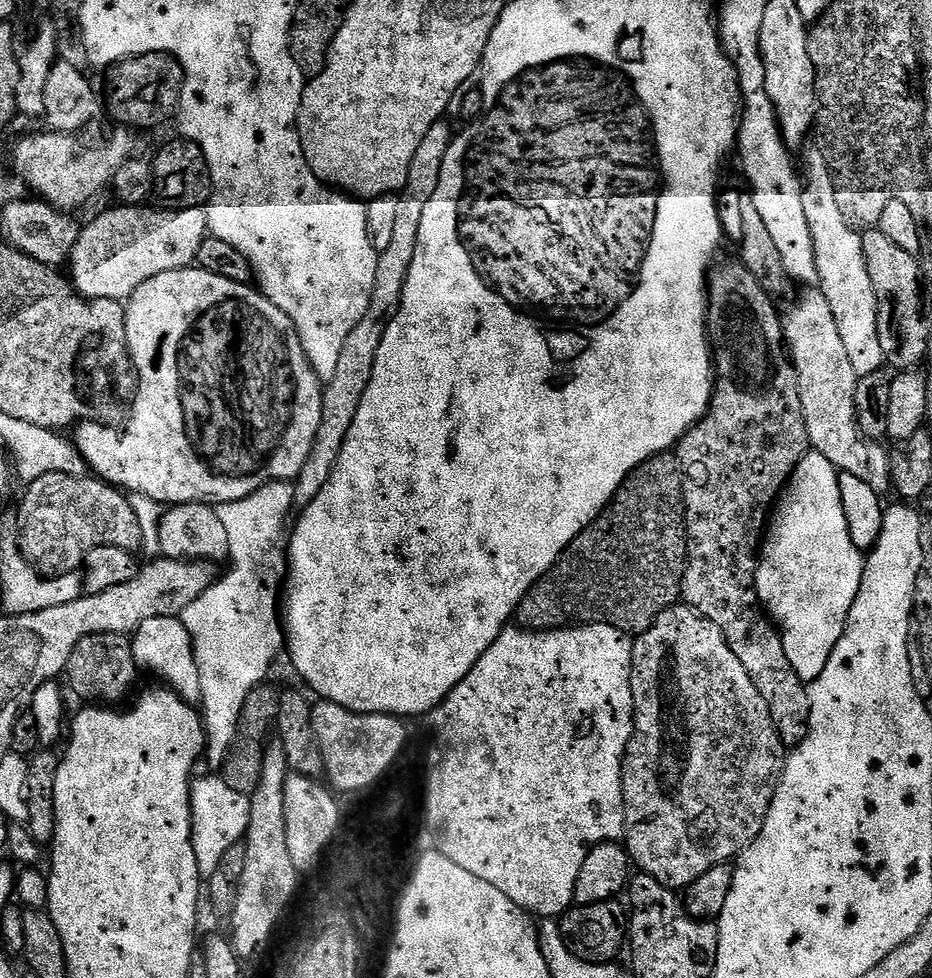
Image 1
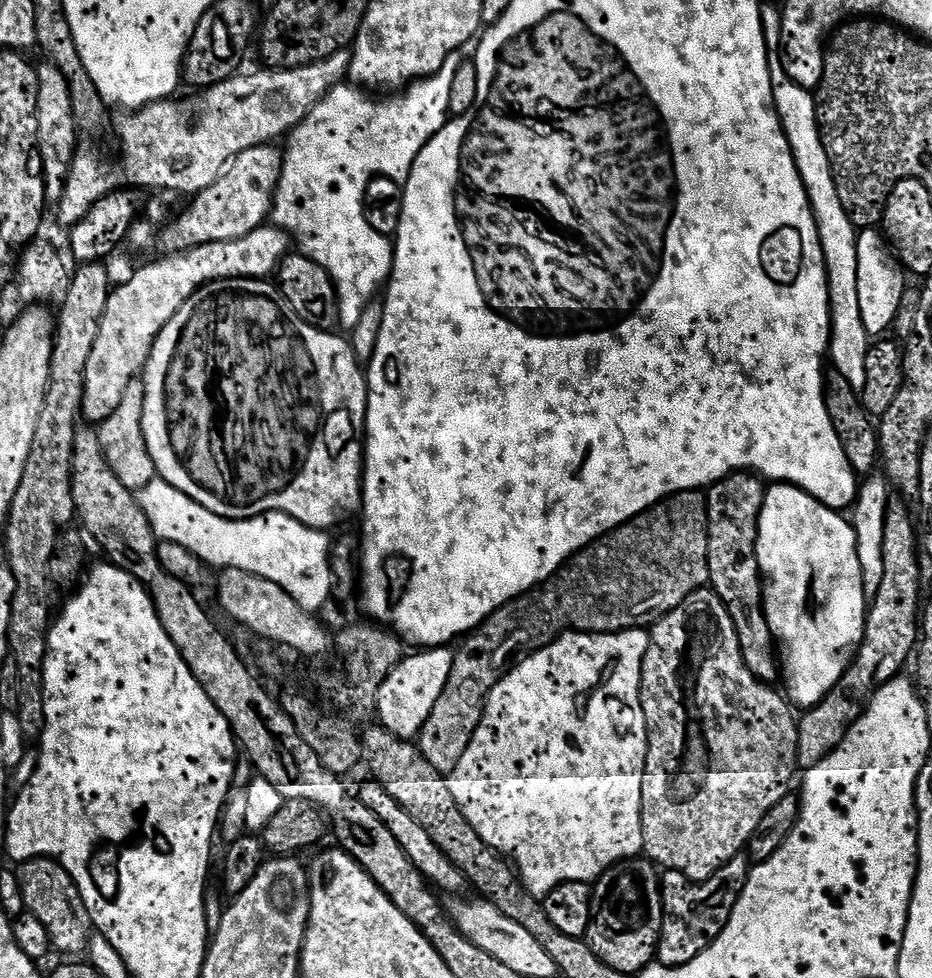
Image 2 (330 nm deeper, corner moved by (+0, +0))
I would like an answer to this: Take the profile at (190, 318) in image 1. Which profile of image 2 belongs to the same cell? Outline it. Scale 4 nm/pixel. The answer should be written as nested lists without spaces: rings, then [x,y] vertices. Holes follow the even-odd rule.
[[[267,279],[215,280],[212,284],[202,286],[184,303],[182,310],[178,310],[178,314],[174,314],[174,318],[170,318],[170,322],[166,322],[162,334],[158,334],[158,338],[154,342],[148,364],[144,367],[142,373],[142,379],[144,381],[144,441],[150,450],[150,456],[154,458],[154,462],[156,463],[156,474],[159,479],[170,482],[170,486],[182,490],[182,494],[194,498],[194,502],[206,506],[206,510],[210,510],[222,518],[249,520],[267,512],[281,512],[311,528],[332,530],[335,524],[346,523],[355,512],[357,515],[361,511],[364,502],[364,446],[366,443],[366,425],[368,423],[368,378],[365,369],[362,367],[362,361],[356,357],[351,343],[345,337],[343,340],[342,337],[336,336],[337,333],[335,331],[323,332],[321,328],[310,326],[288,305],[284,295],[280,293],[279,287],[272,286],[269,292],[264,292],[268,288],[268,283],[269,281]]]

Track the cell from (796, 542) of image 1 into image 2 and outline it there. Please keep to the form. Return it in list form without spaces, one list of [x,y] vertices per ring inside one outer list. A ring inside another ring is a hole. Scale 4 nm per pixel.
[[[776,482],[764,493],[762,514],[758,526],[758,542],[756,543],[758,566],[760,567],[764,590],[764,613],[778,649],[778,664],[782,669],[782,680],[784,676],[784,684],[788,687],[788,692],[786,691],[787,699],[800,710],[813,708],[815,704],[822,702],[822,698],[826,698],[836,689],[836,684],[844,677],[844,673],[847,672],[849,664],[852,663],[855,657],[857,648],[864,640],[864,622],[868,618],[870,600],[864,591],[864,583],[862,582],[862,566],[858,562],[858,550],[856,549],[856,531],[845,517],[843,520],[840,516],[843,515],[837,509],[826,507],[822,501],[816,500],[810,494],[799,491],[793,484]]]

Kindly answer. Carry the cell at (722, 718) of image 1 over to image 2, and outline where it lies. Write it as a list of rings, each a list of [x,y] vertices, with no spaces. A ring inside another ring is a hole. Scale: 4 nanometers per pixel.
[[[711,587],[700,588],[682,606],[670,610],[662,619],[651,625],[648,637],[648,649],[644,655],[642,666],[642,710],[646,714],[648,727],[648,753],[642,778],[642,838],[644,839],[643,855],[653,864],[669,872],[681,872],[687,880],[709,880],[726,862],[741,855],[747,849],[754,830],[758,830],[758,822],[770,814],[770,809],[782,798],[793,791],[792,779],[798,776],[796,751],[798,750],[798,716],[793,705],[783,695],[772,689],[771,683],[760,680],[746,666],[742,658],[742,650],[738,642],[738,634],[734,630],[734,622],[730,618],[730,610],[718,598]]]

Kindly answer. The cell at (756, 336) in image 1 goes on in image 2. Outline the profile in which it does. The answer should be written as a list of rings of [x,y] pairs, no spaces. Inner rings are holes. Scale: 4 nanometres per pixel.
[[[734,472],[707,489],[708,584],[722,598],[726,610],[730,610],[750,674],[772,682],[778,676],[778,649],[764,613],[764,590],[756,553],[765,491],[765,481],[751,472]]]

